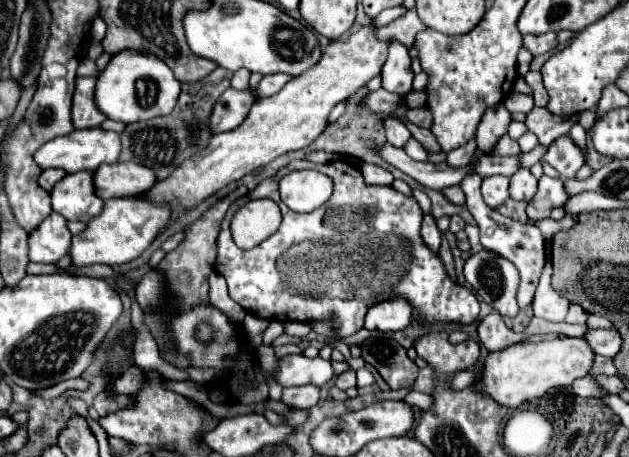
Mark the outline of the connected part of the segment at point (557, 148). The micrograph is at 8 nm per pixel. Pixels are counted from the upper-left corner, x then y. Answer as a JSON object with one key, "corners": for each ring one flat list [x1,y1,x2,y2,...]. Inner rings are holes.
{"corners":[[562,136,550,144,544,162,548,162,552,168,560,172,564,180,568,180,568,178,576,178,576,172,584,164,584,156,568,136]]}

